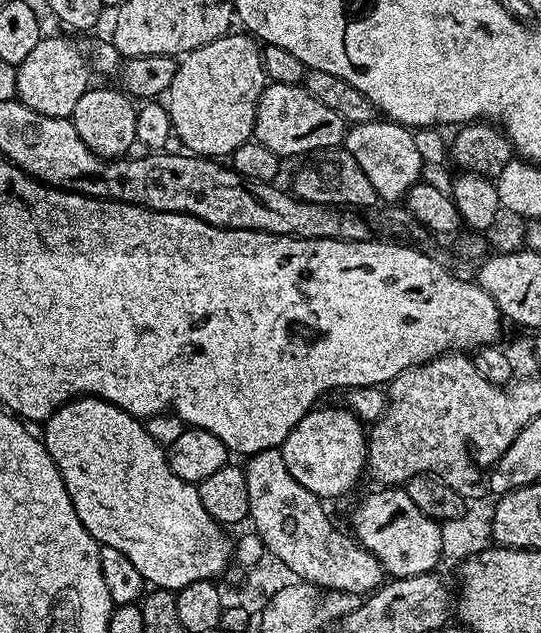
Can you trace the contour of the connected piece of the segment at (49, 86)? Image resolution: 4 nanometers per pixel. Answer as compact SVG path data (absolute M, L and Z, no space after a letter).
M59 36L40 37L32 53L24 58L16 67L17 86L16 97L46 117L61 117L68 119L77 106L81 94L87 91L91 79L91 71L86 55L78 46L67 38Z

